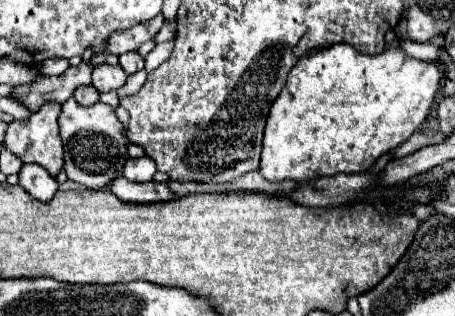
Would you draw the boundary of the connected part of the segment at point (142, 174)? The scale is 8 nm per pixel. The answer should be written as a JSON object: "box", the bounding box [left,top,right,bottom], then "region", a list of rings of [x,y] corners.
{"box":[123,156,155,182],"region":[[[147,156],[141,158],[127,158],[127,164],[123,168],[123,176],[133,182],[149,182],[155,174],[155,162]]]}

